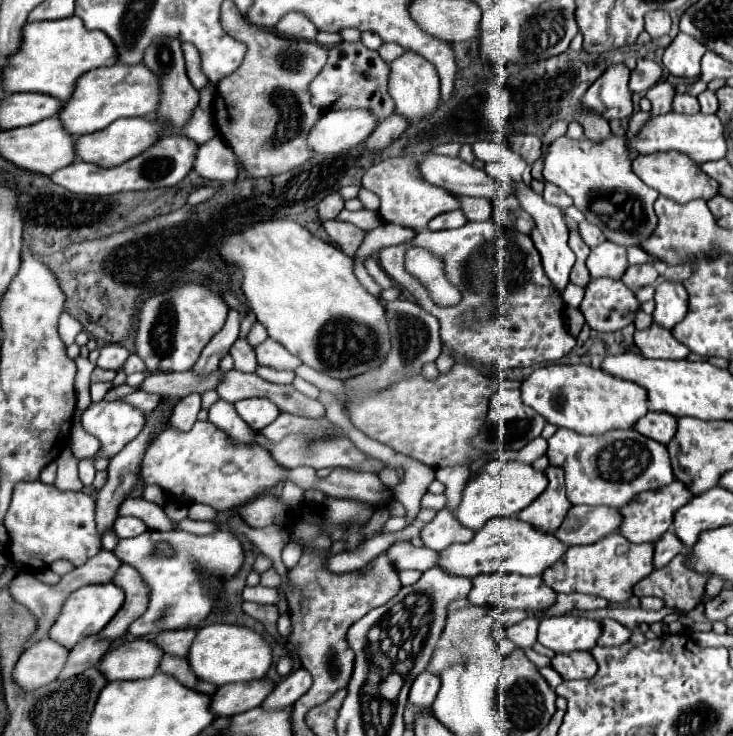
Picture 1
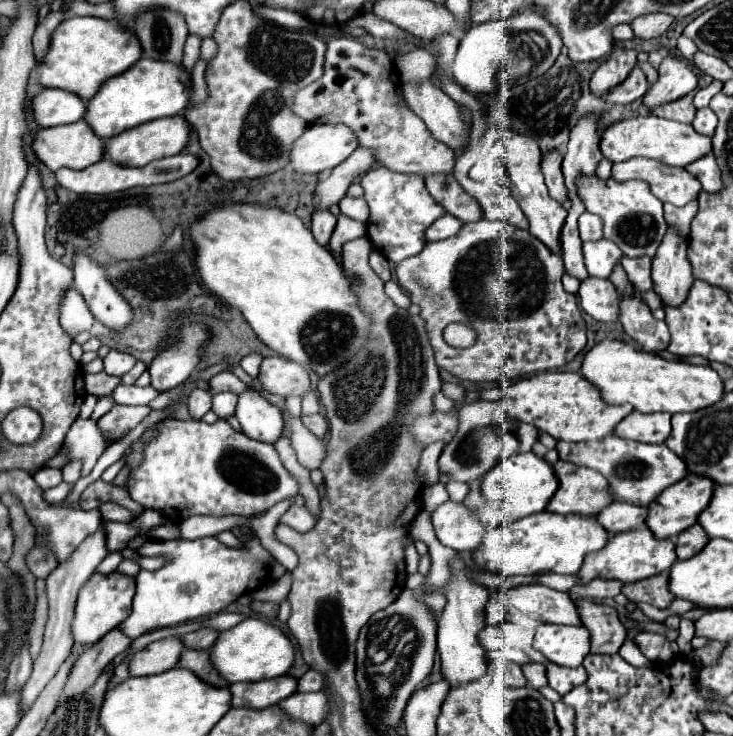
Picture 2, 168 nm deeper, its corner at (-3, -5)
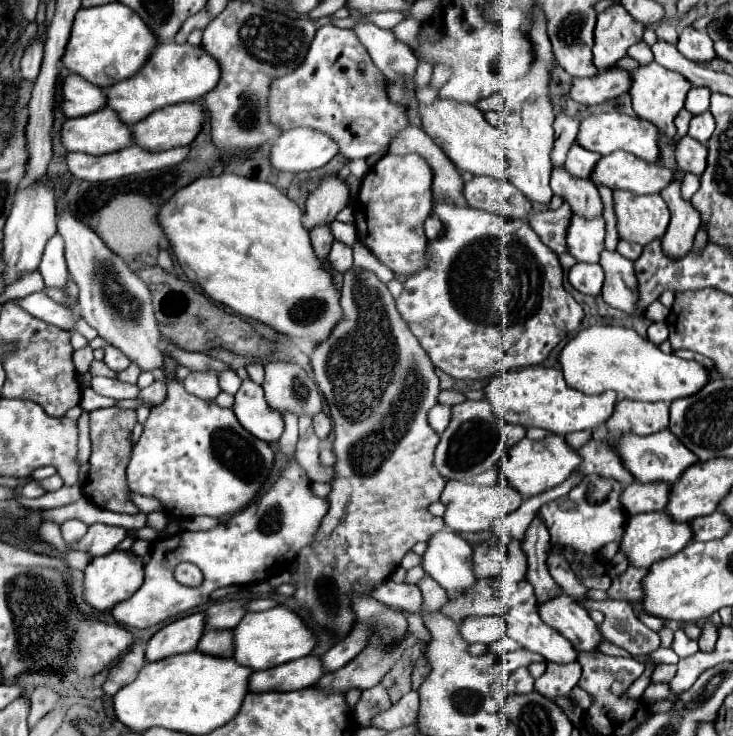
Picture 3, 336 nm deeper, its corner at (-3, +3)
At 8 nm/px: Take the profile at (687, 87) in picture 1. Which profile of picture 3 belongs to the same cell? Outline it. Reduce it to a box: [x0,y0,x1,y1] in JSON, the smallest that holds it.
[685,86,711,114]

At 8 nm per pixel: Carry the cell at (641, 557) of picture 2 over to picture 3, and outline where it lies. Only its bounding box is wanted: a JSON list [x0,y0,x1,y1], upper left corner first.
[619,512,693,568]

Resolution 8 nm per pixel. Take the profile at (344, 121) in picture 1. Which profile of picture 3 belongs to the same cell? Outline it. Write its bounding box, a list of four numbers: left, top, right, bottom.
[271,128,337,172]

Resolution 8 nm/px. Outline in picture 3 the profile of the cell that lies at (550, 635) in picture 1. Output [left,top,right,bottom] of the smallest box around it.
[505,582,579,662]

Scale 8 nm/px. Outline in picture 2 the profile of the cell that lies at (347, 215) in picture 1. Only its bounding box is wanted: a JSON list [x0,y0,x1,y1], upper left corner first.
[329,214,361,254]

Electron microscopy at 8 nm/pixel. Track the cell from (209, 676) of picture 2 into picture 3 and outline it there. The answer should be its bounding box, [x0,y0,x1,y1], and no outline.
[197,630,233,658]

